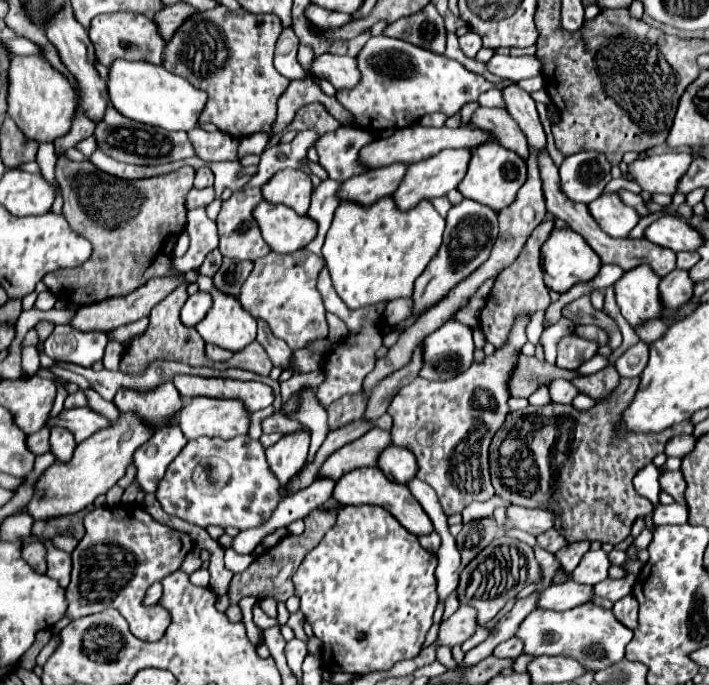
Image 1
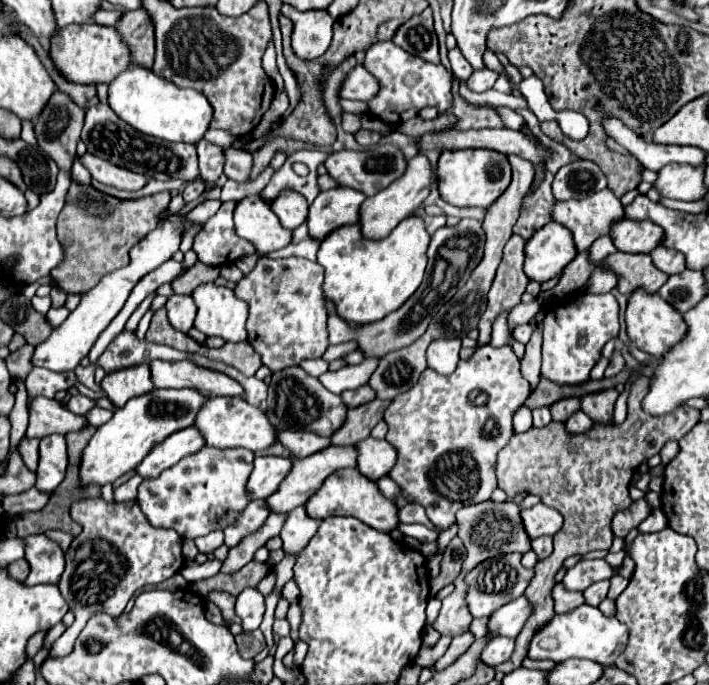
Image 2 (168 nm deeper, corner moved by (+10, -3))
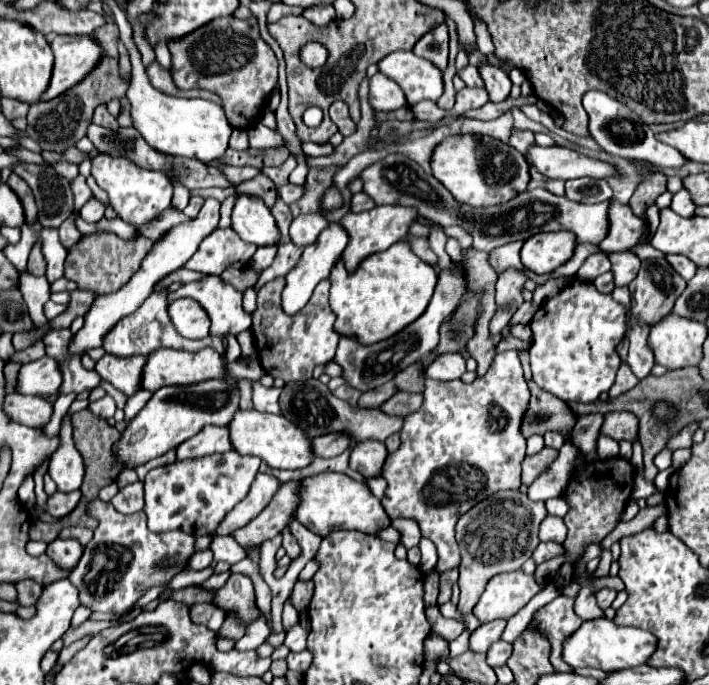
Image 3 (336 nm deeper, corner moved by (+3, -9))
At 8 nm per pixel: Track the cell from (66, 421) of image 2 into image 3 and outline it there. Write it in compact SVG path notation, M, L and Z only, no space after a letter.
M8 394L4 402L4 410L12 416L12 420L42 430L52 418L52 404L40 396L26 396L26 394Z

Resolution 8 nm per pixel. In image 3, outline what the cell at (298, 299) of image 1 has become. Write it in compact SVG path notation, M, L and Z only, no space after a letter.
M276 278L272 282L266 282L258 290L258 304L252 312L252 334L254 344L258 352L258 360L266 374L274 378L282 378L284 382L292 380L308 380L312 378L312 370L318 364L328 364L338 346L338 334L334 332L334 314L328 304L328 290L330 280L322 280L310 302L298 312L298 314L286 314L280 306L284 290L284 278Z

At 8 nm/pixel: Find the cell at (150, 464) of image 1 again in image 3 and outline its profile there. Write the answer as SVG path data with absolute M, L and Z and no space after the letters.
M206 426L196 438L184 442L184 446L178 446L176 450L176 460L194 460L194 458L204 458L210 454L226 452L230 450L230 438L228 438L228 428L226 426Z

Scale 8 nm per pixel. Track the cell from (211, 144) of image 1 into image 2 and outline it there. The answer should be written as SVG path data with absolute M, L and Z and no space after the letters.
M227 148L225 150L225 176L235 182L247 182L253 168L253 156L249 152Z

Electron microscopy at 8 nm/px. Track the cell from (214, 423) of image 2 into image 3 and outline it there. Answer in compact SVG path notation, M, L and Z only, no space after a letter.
M236 410L232 422L228 424L230 430L230 442L232 448L246 456L258 456L262 458L268 466L272 468L304 468L306 464L310 464L310 440L304 436L304 432L296 426L292 426L292 422L288 422L284 416L276 416L276 414L262 414L258 410Z

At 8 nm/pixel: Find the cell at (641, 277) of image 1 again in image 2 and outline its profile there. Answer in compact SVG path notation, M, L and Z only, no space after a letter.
M633 292L629 296L627 312L625 312L625 322L627 322L627 332L631 342L643 350L653 354L655 358L663 358L675 344L679 344L687 332L687 324L683 320L683 314L671 308L669 302L661 300L657 294L647 294L647 292Z

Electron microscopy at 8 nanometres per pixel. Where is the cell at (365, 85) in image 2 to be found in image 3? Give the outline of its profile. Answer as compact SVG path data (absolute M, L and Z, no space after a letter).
M374 74L370 78L370 106L374 110L398 110L404 104L404 92L392 82L390 78L384 78L384 74Z

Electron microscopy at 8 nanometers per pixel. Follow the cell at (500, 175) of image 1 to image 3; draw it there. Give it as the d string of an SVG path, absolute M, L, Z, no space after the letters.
M456 136L446 138L440 146L436 146L432 154L432 174L444 184L448 192L452 192L460 204L486 208L510 202L522 194L530 180L530 166L524 154L494 138Z

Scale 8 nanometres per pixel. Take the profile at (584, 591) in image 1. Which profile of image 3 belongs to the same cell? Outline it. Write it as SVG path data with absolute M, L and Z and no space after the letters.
M492 620L480 628L476 628L470 636L470 650L474 652L488 652L488 648L502 638L506 628L506 620Z

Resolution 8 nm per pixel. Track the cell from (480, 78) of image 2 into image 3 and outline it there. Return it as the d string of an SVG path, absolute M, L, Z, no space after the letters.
M464 88L456 94L456 104L452 108L452 114L460 116L464 114L466 110L472 110L472 108L480 108L488 102L488 92L486 88Z

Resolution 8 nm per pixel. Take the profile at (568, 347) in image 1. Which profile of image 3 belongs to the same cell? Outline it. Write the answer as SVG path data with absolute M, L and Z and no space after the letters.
M578 278L570 280L564 290L554 298L546 300L534 314L530 328L534 332L534 342L530 348L530 366L534 382L558 396L564 402L594 402L602 392L610 390L614 384L616 370L620 368L620 358L616 354L618 342L626 334L626 312L610 294L602 294L594 288L592 282L582 282Z

